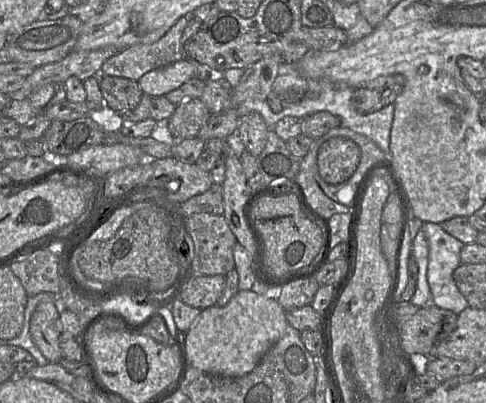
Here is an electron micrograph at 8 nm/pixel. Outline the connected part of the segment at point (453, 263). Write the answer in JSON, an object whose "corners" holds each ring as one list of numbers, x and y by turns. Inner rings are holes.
{"corners":[[426,222,421,229,424,231,428,246,429,258,427,267,427,282,431,291,431,299,426,303,426,307,436,306,441,309,452,311,459,315,469,304,461,294,453,278,453,272,461,264,460,252,464,244,448,234,440,224]]}

